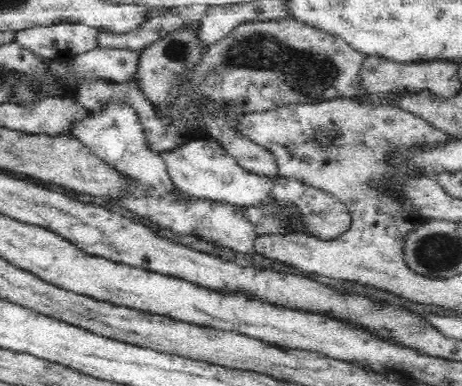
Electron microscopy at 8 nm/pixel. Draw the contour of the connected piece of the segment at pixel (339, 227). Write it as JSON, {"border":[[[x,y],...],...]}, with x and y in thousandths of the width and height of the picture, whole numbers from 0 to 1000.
{"border":[[[604,453],[591,477],[589,505],[606,523],[628,523],[643,534],[643,547],[647,547],[647,557],[656,560],[656,578],[665,588],[665,609],[695,619],[725,619],[762,585],[762,557],[747,526],[712,503],[710,495],[673,482],[652,461]]]}

